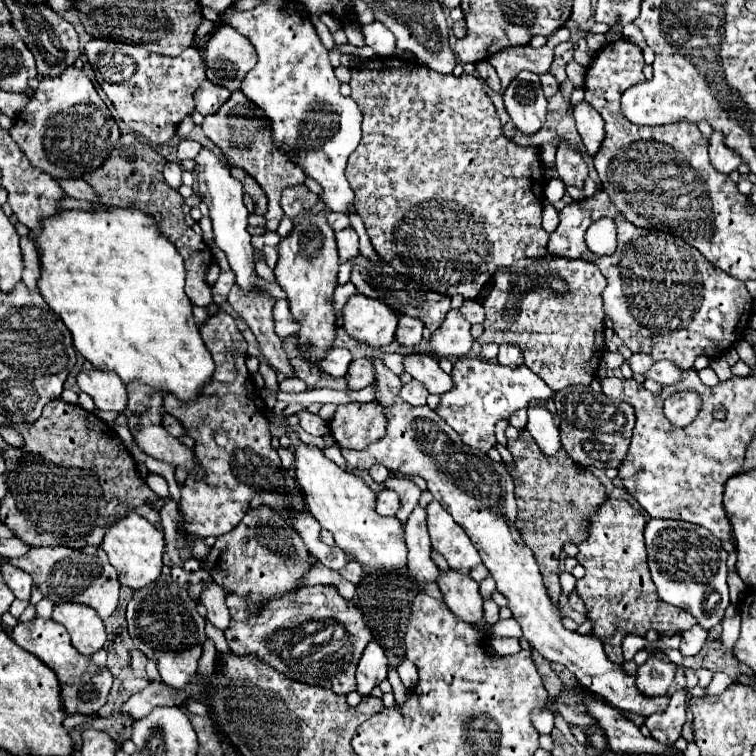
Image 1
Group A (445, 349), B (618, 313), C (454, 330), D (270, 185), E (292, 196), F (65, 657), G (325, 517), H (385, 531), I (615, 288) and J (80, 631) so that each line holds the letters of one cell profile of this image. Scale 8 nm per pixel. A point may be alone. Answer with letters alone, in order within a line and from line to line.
A C
B I
D
E
F
G H
J

